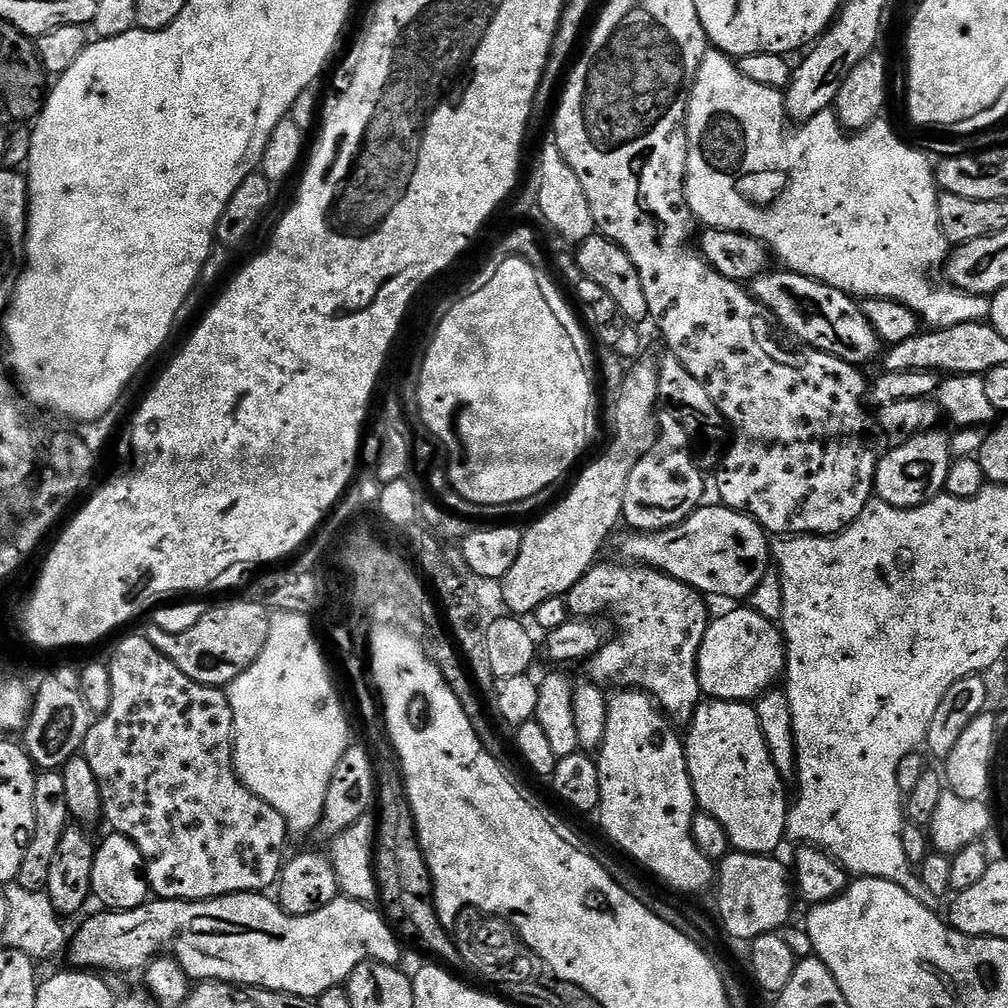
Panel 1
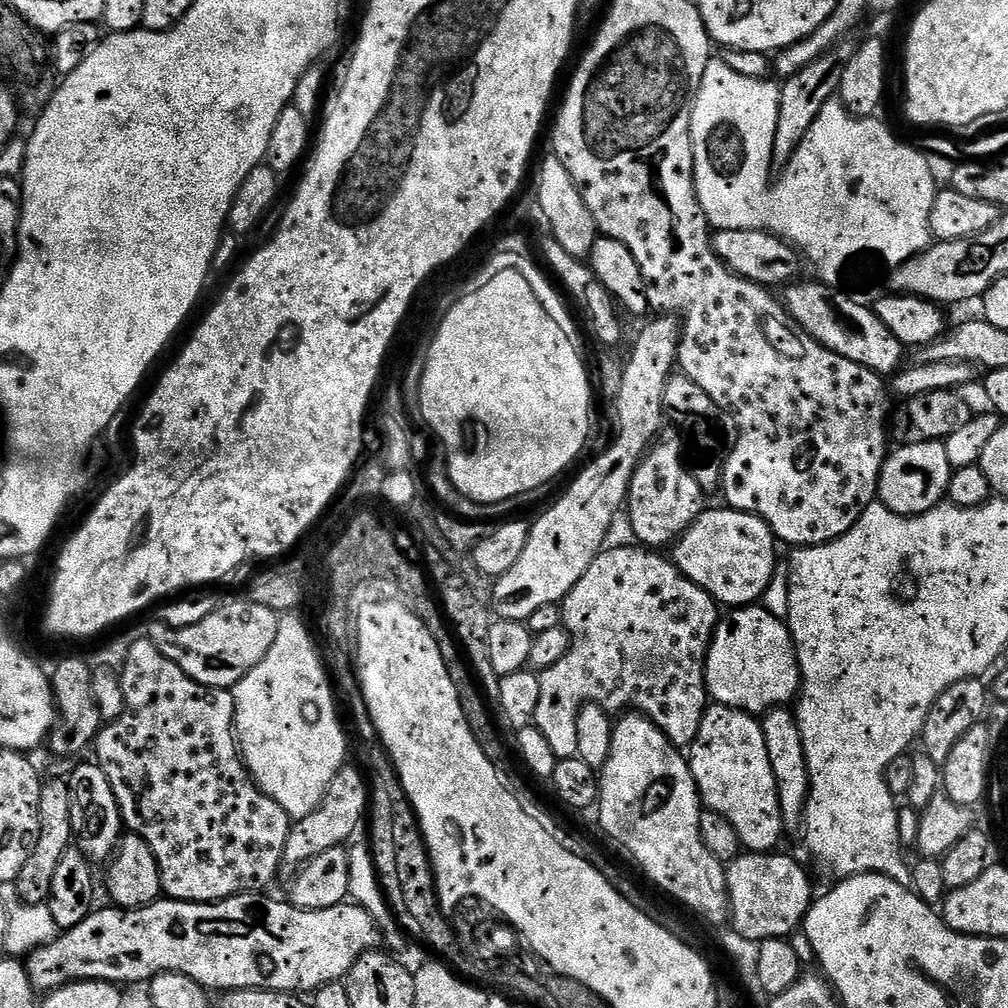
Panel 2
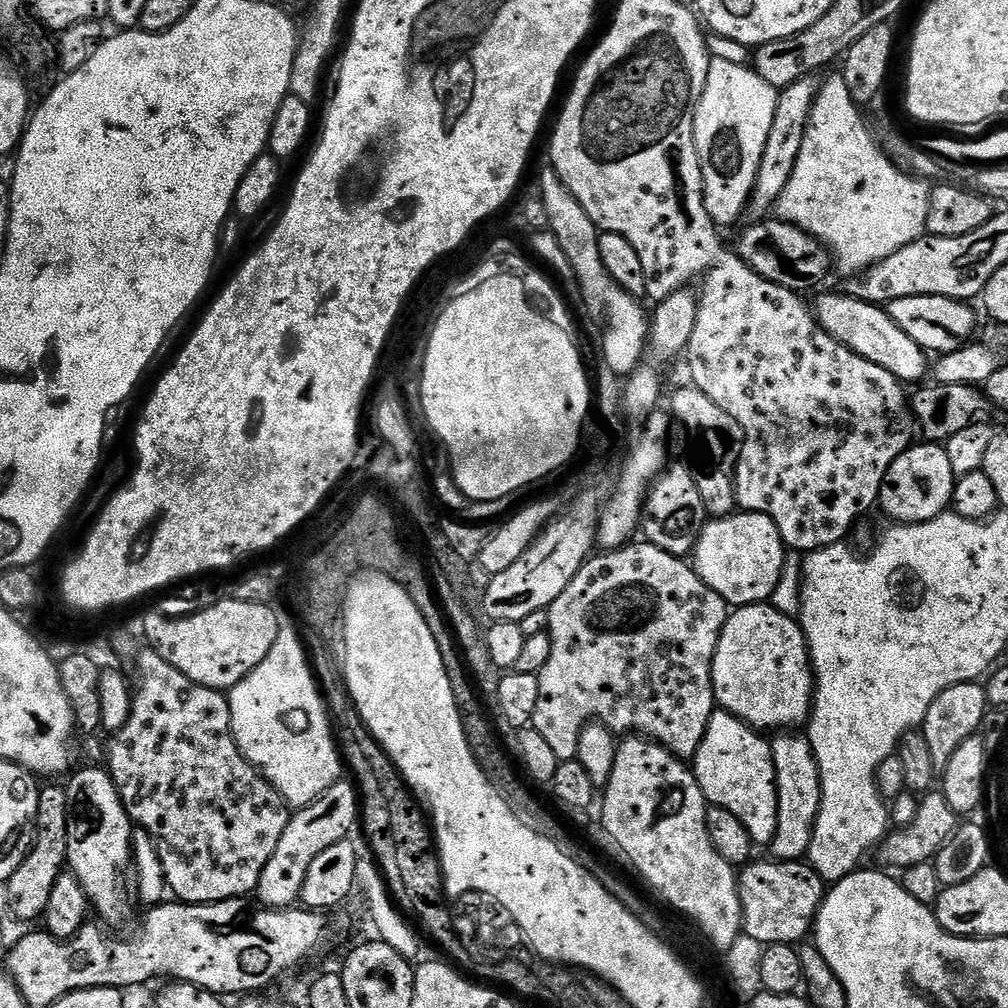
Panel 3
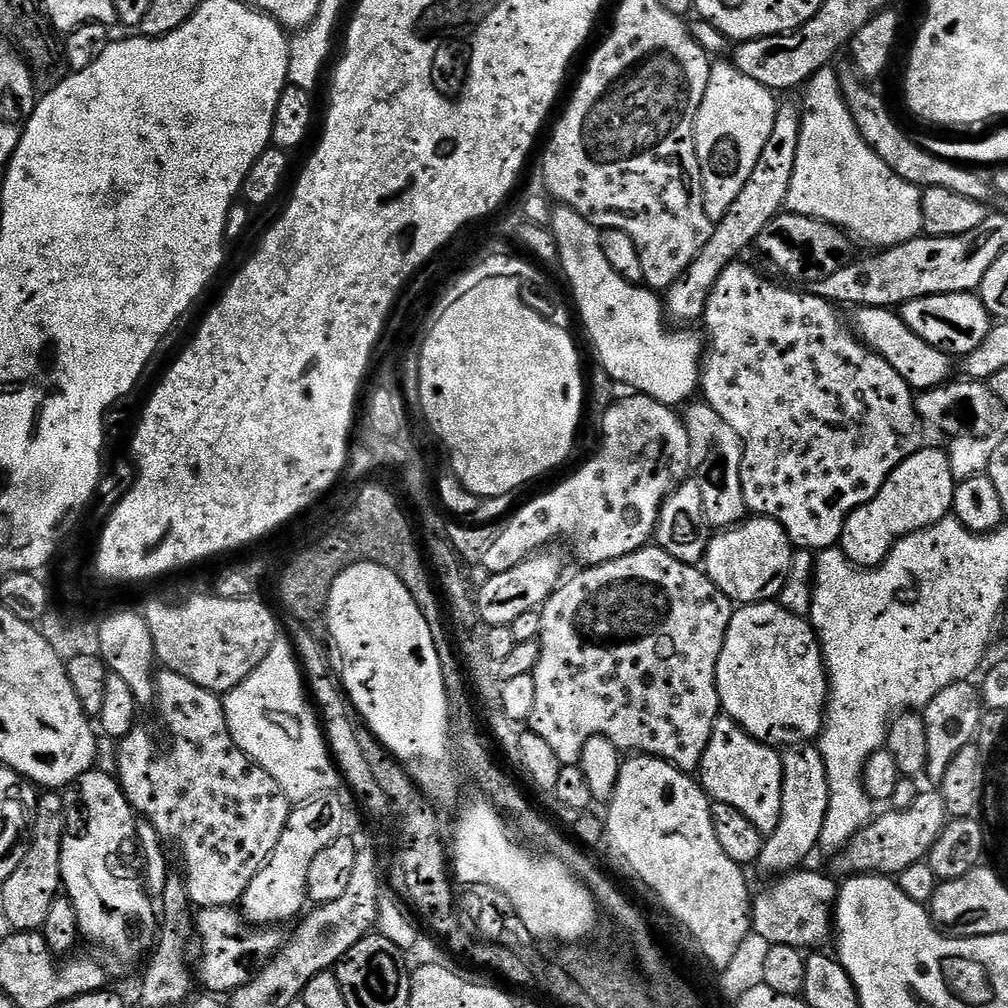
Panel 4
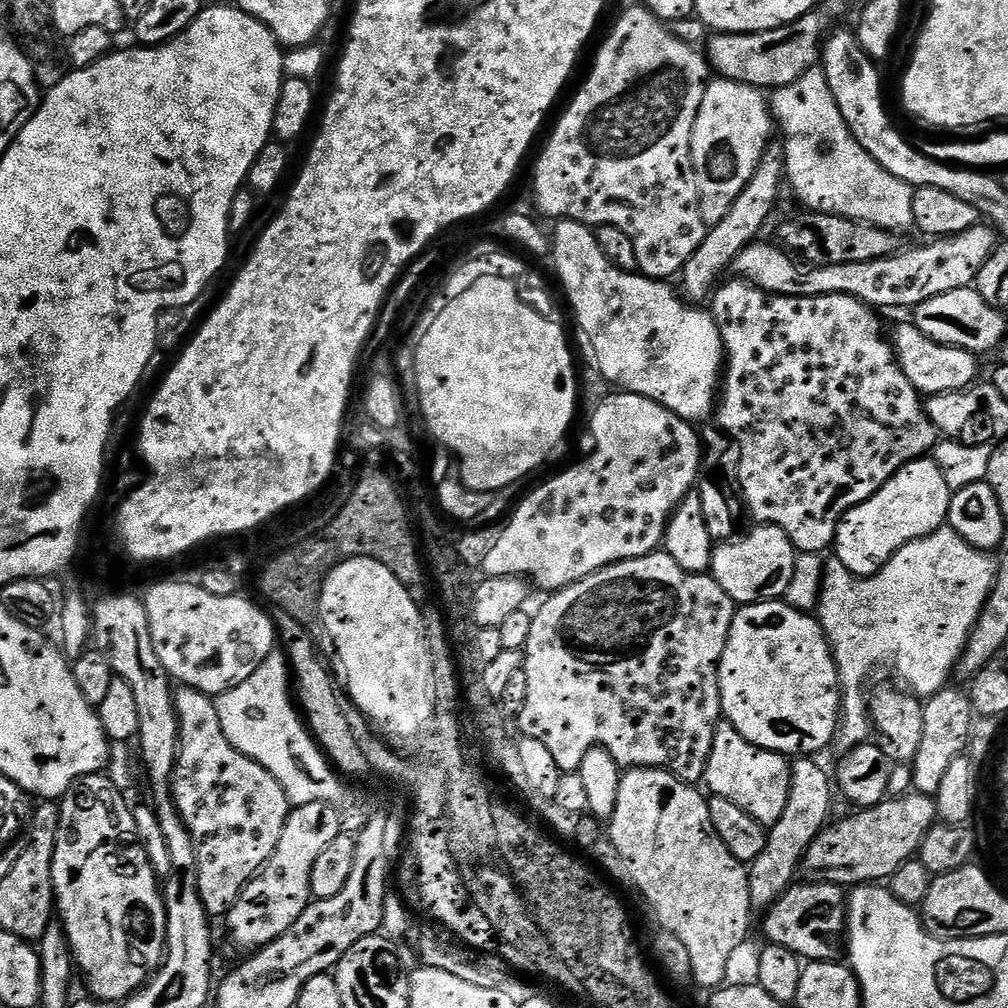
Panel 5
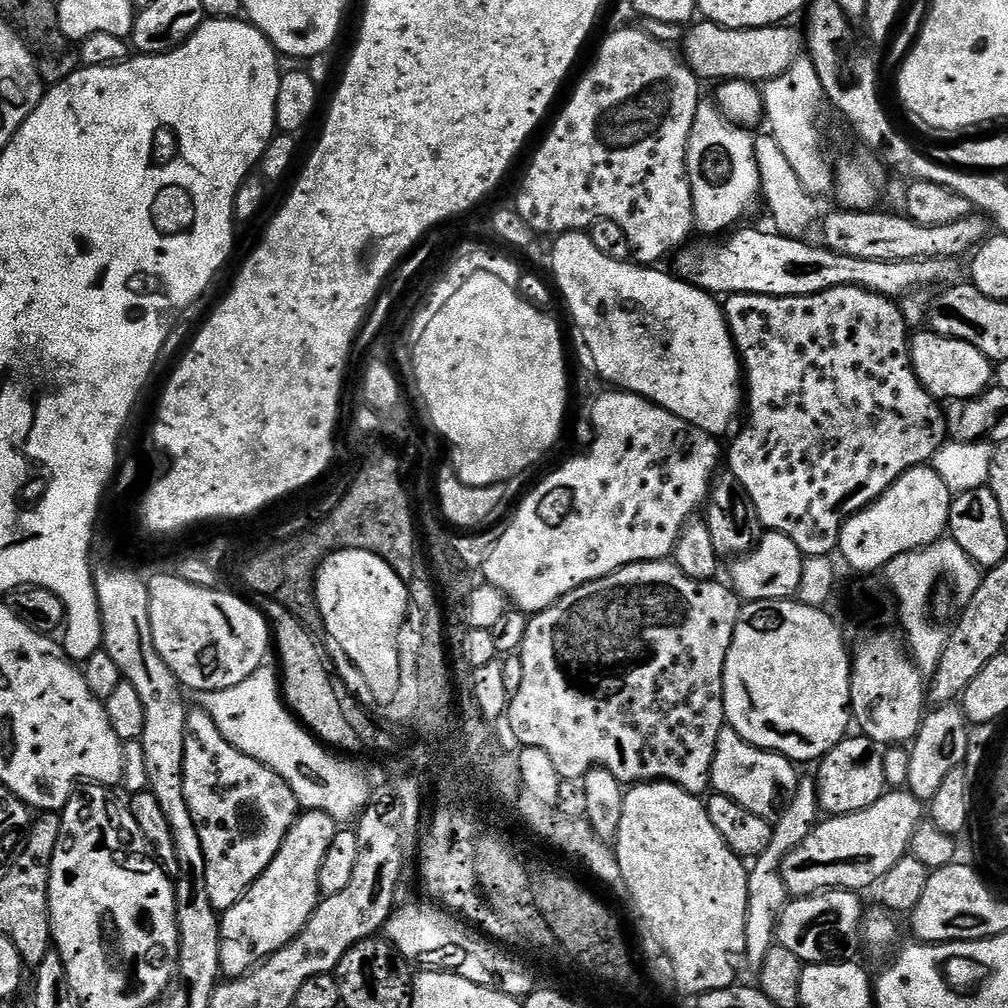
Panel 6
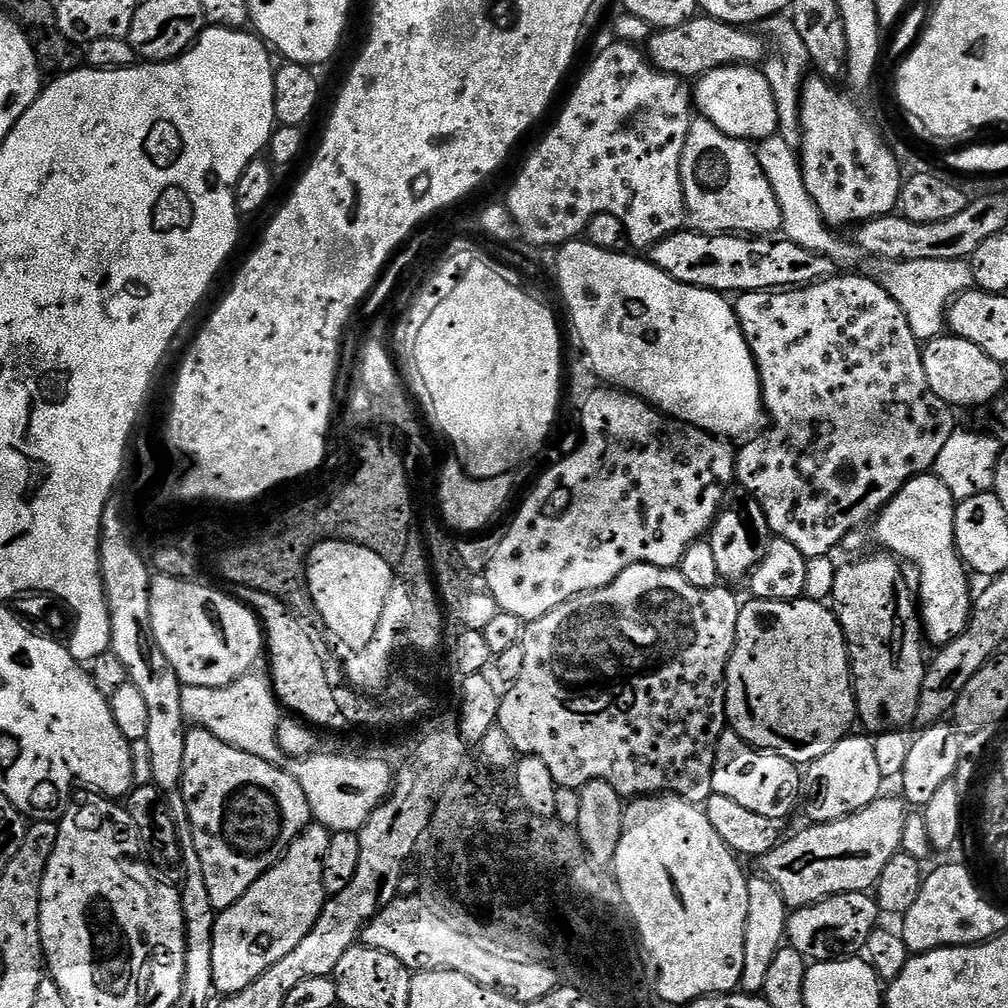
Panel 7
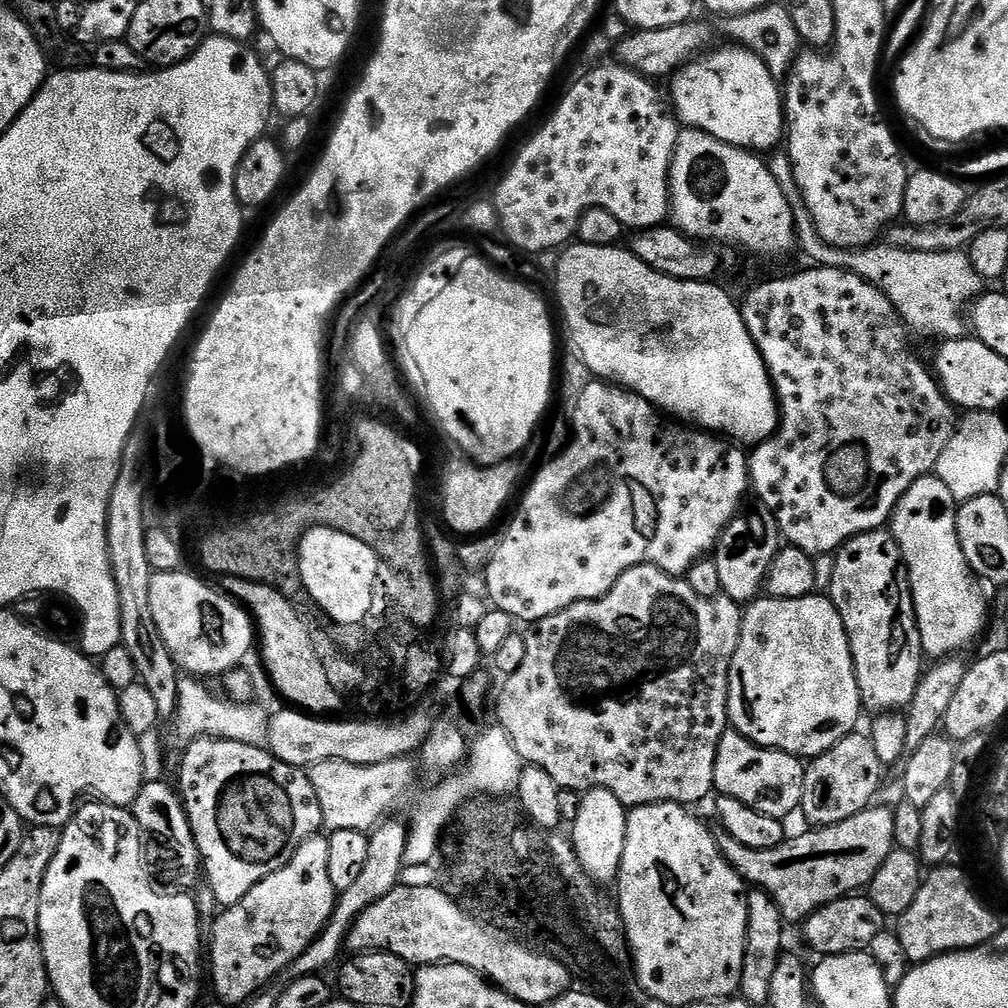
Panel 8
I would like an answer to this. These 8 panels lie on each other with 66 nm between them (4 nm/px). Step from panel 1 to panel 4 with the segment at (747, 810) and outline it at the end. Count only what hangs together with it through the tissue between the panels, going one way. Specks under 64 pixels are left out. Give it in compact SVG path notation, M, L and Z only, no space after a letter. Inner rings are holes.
M721 715L714 722L710 742L704 751L704 757L698 769L698 783L717 804L734 806L738 814L746 814L750 822L762 833L772 832L778 827L778 818L782 814L782 762L781 753L771 744L755 740L750 733L729 716Z

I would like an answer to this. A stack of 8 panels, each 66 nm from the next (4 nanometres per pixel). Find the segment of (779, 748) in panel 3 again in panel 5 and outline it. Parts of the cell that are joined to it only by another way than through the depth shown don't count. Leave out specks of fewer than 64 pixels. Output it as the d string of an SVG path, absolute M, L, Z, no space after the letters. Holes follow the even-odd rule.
M796 758L791 761L790 798L786 798L786 810L782 810L782 818L778 818L776 825L768 829L768 841L762 854L758 854L758 858L754 858L754 862L747 865L753 909L771 908L772 903L792 887L801 871L810 842L814 842L814 838L818 838L818 834L823 832L829 823L828 811L832 808L834 780L829 769L827 772L818 761L816 758Z

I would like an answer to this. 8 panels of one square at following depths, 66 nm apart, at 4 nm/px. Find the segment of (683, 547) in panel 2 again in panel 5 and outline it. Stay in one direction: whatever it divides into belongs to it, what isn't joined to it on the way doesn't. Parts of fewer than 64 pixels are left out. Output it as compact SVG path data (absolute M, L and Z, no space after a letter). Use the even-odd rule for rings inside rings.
M772 524L756 526L753 532L746 532L715 545L711 576L738 606L784 598L794 575L798 549L781 528L775 528Z

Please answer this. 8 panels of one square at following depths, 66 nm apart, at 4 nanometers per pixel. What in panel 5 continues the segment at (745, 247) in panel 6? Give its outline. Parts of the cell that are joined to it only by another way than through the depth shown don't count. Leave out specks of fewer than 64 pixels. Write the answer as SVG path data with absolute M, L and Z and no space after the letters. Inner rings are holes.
M987 223L976 224L970 230L966 230L961 236L951 238L936 238L925 248L908 248L896 253L895 256L878 258L874 262L850 262L842 266L805 266L799 259L793 258L783 248L775 243L763 244L757 242L746 246L742 254L738 254L731 265L731 271L739 279L746 280L756 288L761 288L773 296L829 296L830 294L846 294L861 300L873 310L880 308L908 308L915 309L917 304L926 302L938 294L946 294L950 290L967 288L975 285L978 270L990 258L990 254L995 250L998 243L998 233L995 228Z

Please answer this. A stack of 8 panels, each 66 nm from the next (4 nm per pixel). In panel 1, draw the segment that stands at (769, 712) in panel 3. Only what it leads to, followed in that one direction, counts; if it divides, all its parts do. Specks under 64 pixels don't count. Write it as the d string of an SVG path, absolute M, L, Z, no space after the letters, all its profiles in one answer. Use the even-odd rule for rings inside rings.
M736 606L733 612L711 621L698 654L700 690L713 700L755 702L781 683L788 667L783 631L773 621L749 606Z

